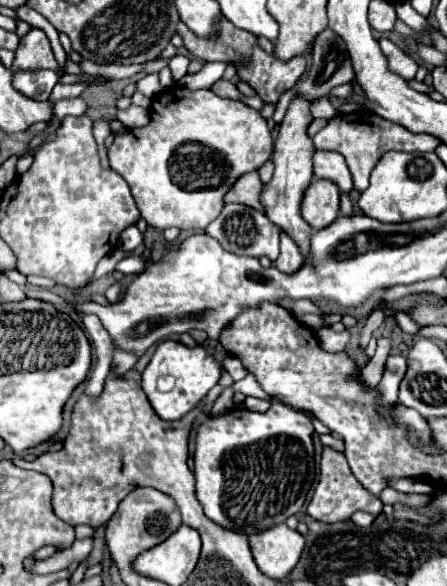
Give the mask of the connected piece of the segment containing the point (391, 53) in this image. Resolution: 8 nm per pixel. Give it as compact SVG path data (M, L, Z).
M380 38L380 48L382 48L382 52L386 54L386 58L388 58L388 68L390 68L392 72L400 74L400 76L406 78L406 80L410 80L410 78L416 76L418 64L414 66L414 60L412 60L408 54L404 54L394 42L390 42L388 38Z

